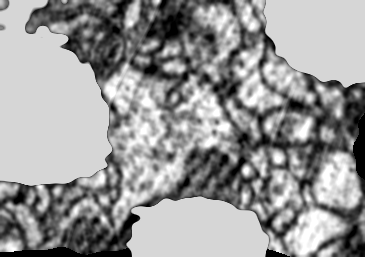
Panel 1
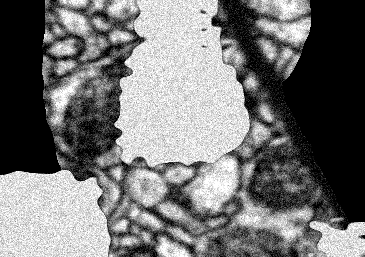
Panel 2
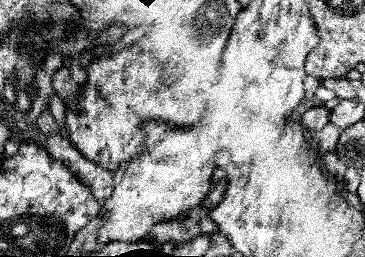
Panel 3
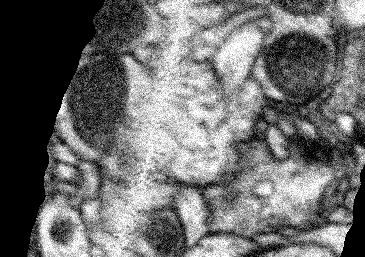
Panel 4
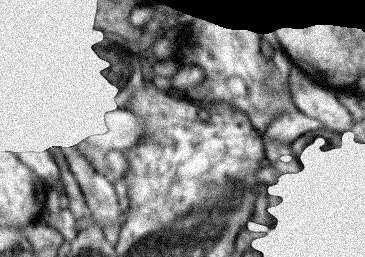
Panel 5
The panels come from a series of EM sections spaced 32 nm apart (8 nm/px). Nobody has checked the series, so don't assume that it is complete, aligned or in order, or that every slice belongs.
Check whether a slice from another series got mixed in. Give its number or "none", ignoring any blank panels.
3

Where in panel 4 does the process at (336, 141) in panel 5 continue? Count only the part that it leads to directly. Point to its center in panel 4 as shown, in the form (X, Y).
(158, 239)

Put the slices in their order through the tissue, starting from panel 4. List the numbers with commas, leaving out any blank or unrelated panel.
4, 5, 2, 1

